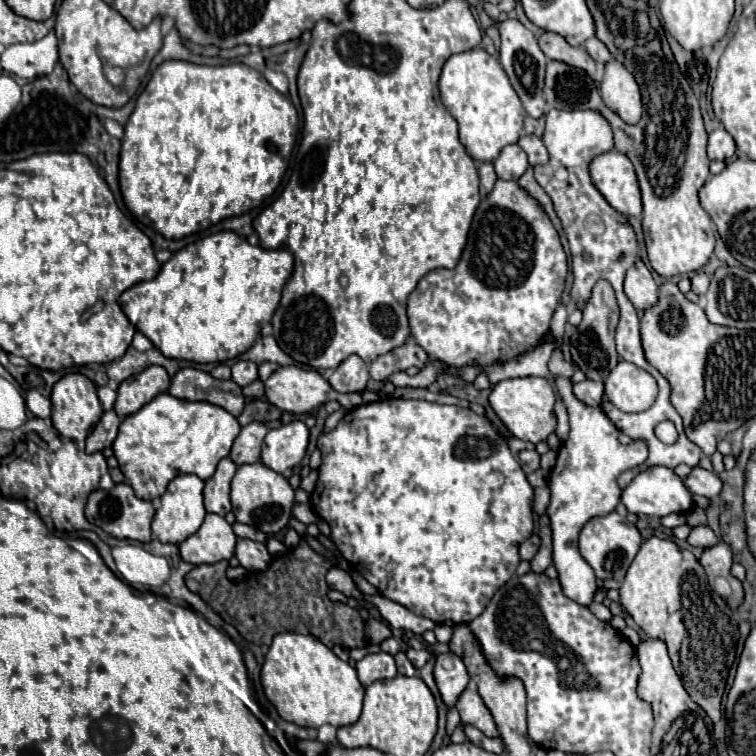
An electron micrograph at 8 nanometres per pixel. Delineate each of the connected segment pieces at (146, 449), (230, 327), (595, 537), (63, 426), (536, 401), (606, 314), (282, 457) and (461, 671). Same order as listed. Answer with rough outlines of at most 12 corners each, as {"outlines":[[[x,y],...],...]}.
{"outlines":[[[163,392],[121,422],[113,454],[153,500],[211,478],[237,418]],[[219,232],[119,296],[167,358],[227,362],[271,320],[289,250]],[[621,512],[591,518],[579,552],[601,580],[621,582],[641,546]],[[83,374],[53,386],[52,424],[83,442],[103,416],[97,386]],[[535,376],[503,380],[491,408],[519,440],[555,430],[555,390]],[[607,280],[593,286],[569,342],[591,380],[617,366],[617,308]],[[309,428],[269,430],[261,462],[283,474],[303,460]],[[439,654],[435,682],[447,706],[455,706],[469,684],[459,656]]]}

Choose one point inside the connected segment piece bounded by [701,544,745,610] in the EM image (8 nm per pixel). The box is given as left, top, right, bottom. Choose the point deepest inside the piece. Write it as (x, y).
(717, 561)

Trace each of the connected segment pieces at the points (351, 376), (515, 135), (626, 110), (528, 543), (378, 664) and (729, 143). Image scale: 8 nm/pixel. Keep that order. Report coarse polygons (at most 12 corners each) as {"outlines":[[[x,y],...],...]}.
{"outlines":[[[349,356],[331,374],[337,392],[363,392],[367,364]],[[481,48],[451,56],[441,102],[477,162],[515,144],[525,112]],[[617,60],[605,64],[601,96],[627,124],[643,114],[641,90]],[[539,536],[519,546],[521,560],[531,560],[539,548]],[[387,652],[367,654],[357,662],[363,686],[397,676]],[[725,128],[709,134],[709,160],[735,154],[735,140]]]}

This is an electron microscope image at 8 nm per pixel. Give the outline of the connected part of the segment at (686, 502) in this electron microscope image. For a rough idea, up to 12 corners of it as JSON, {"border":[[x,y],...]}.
{"border":[[671,468],[637,474],[621,502],[633,514],[663,518],[695,506]]}

